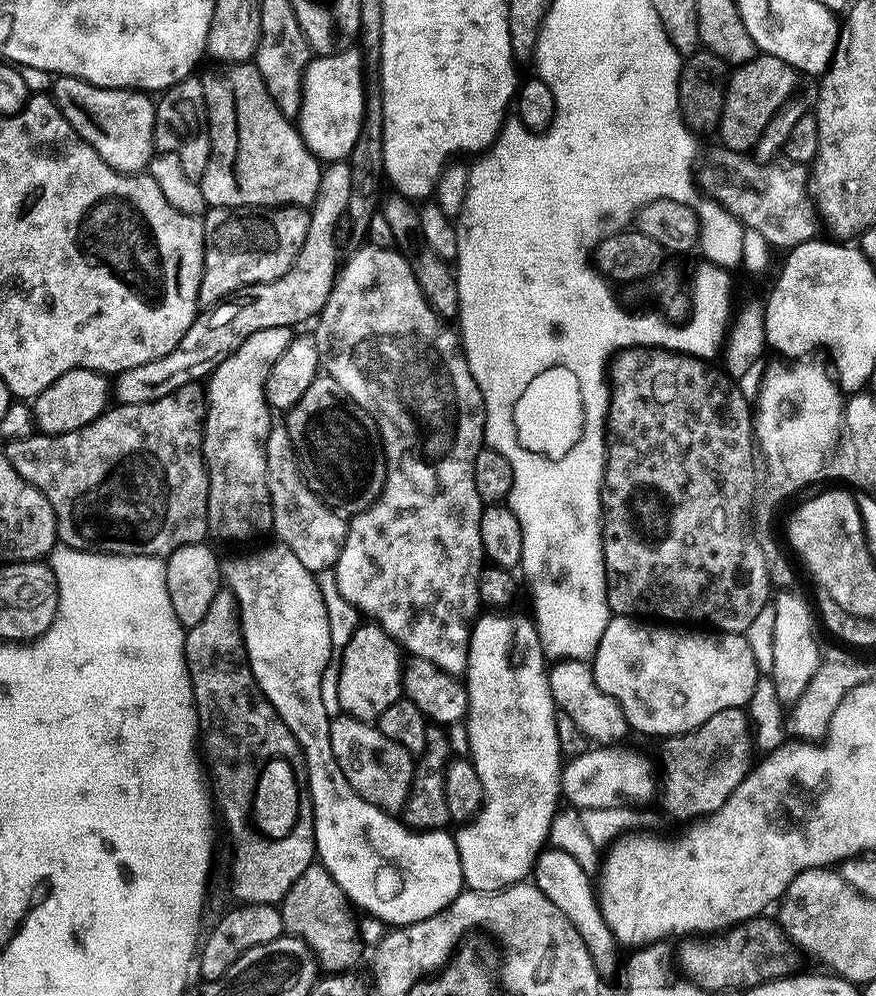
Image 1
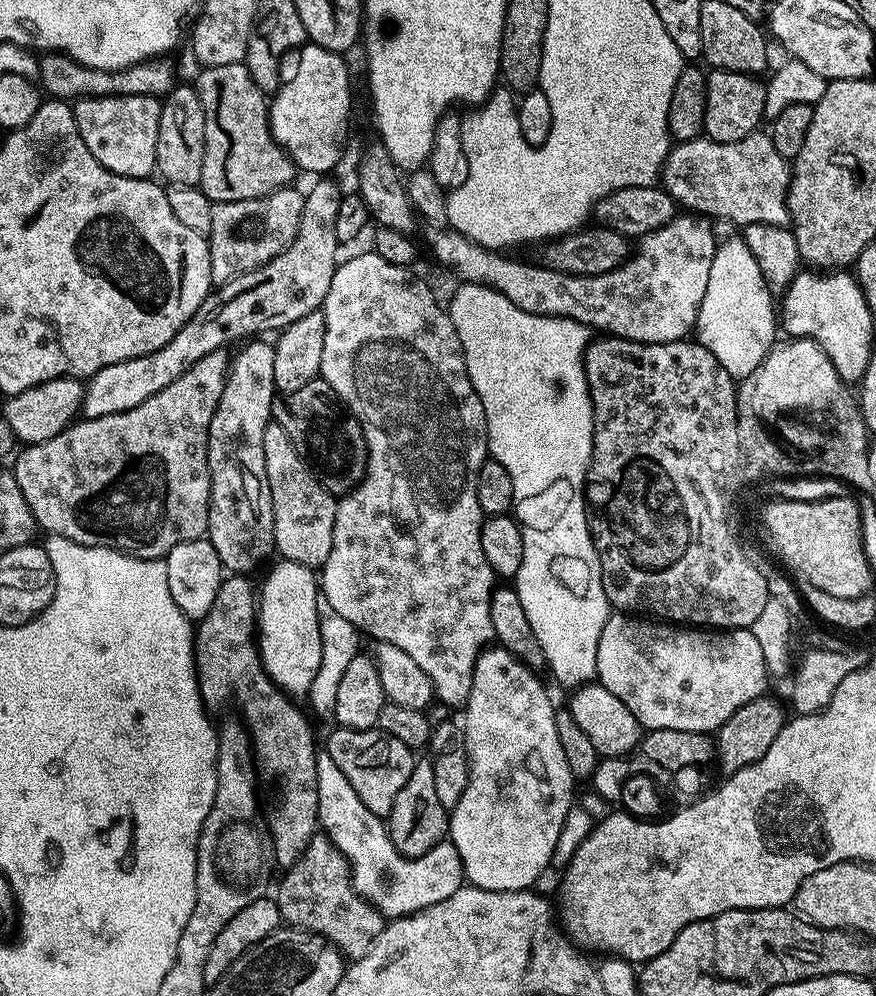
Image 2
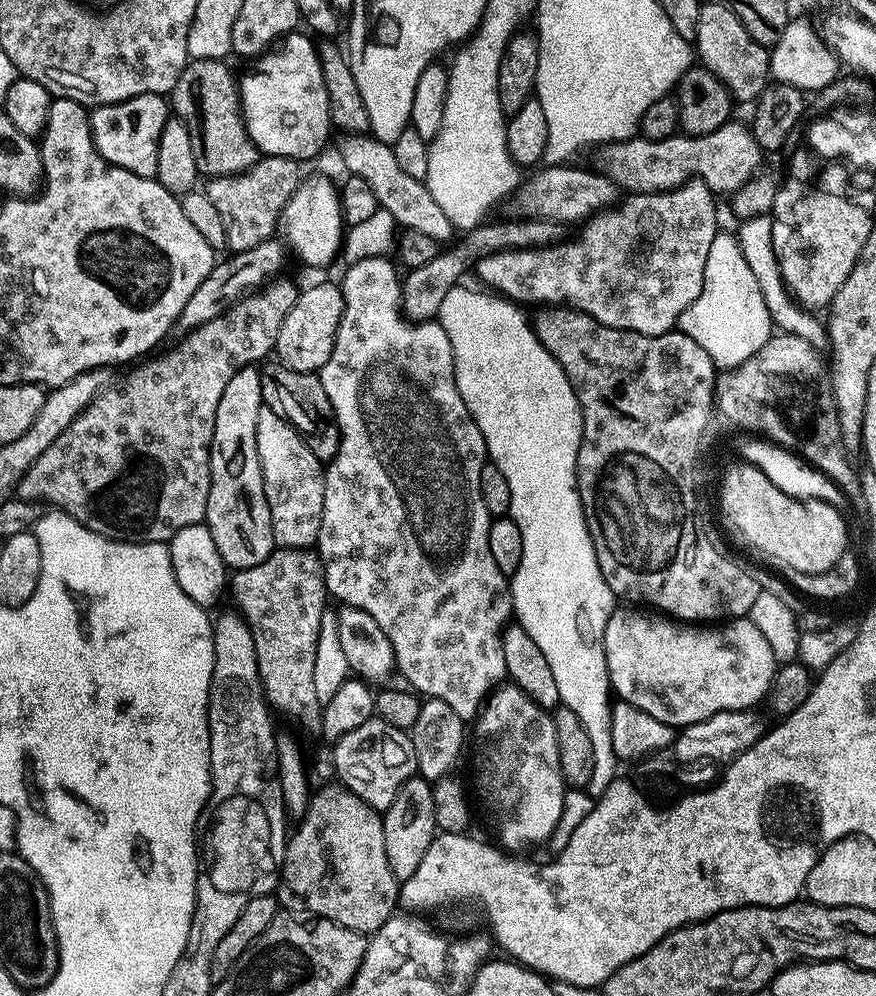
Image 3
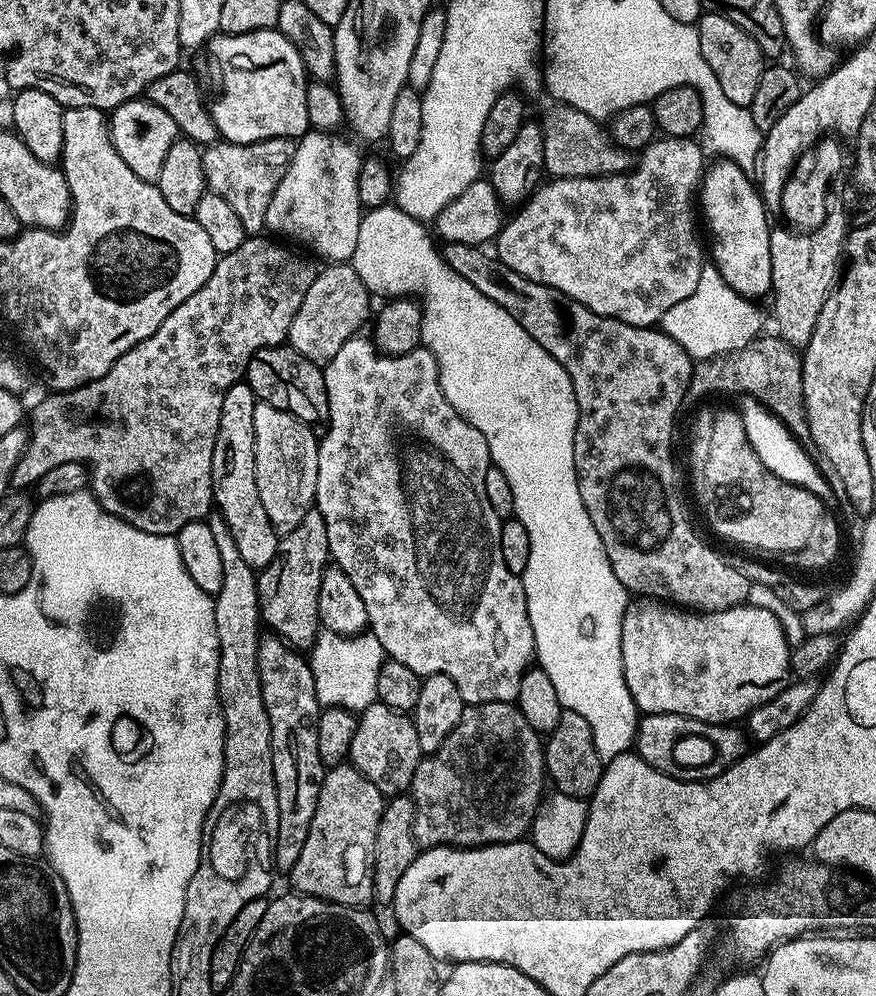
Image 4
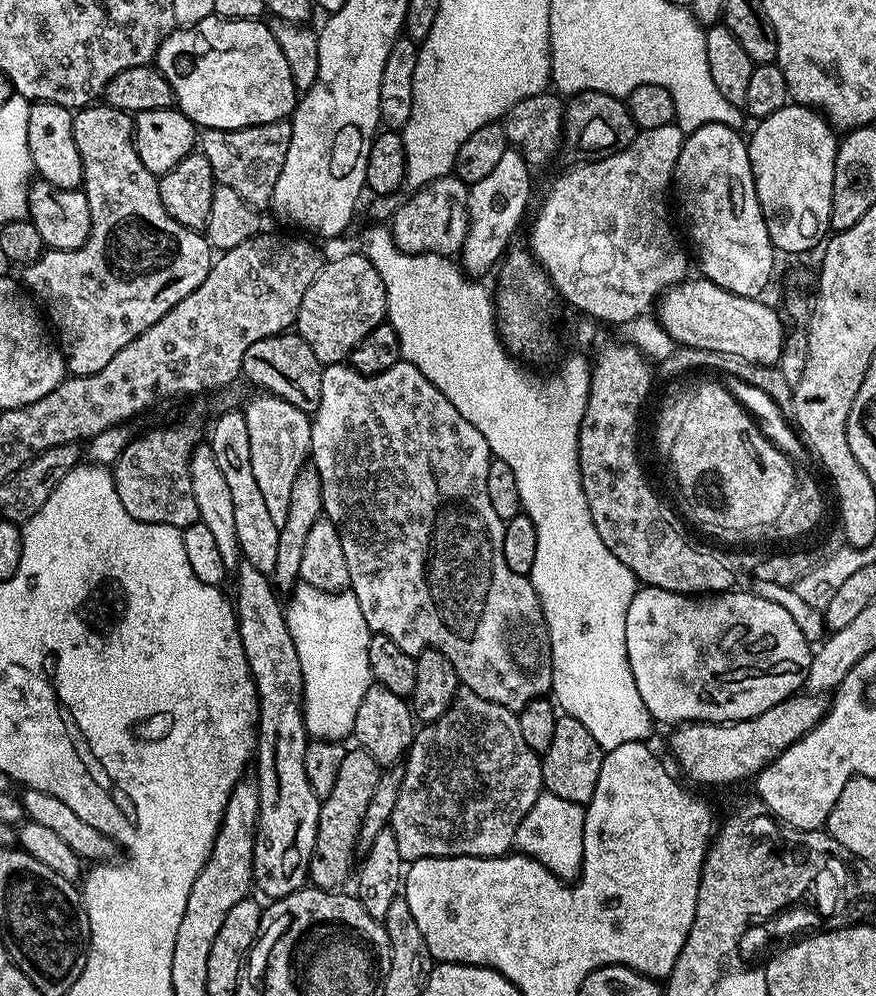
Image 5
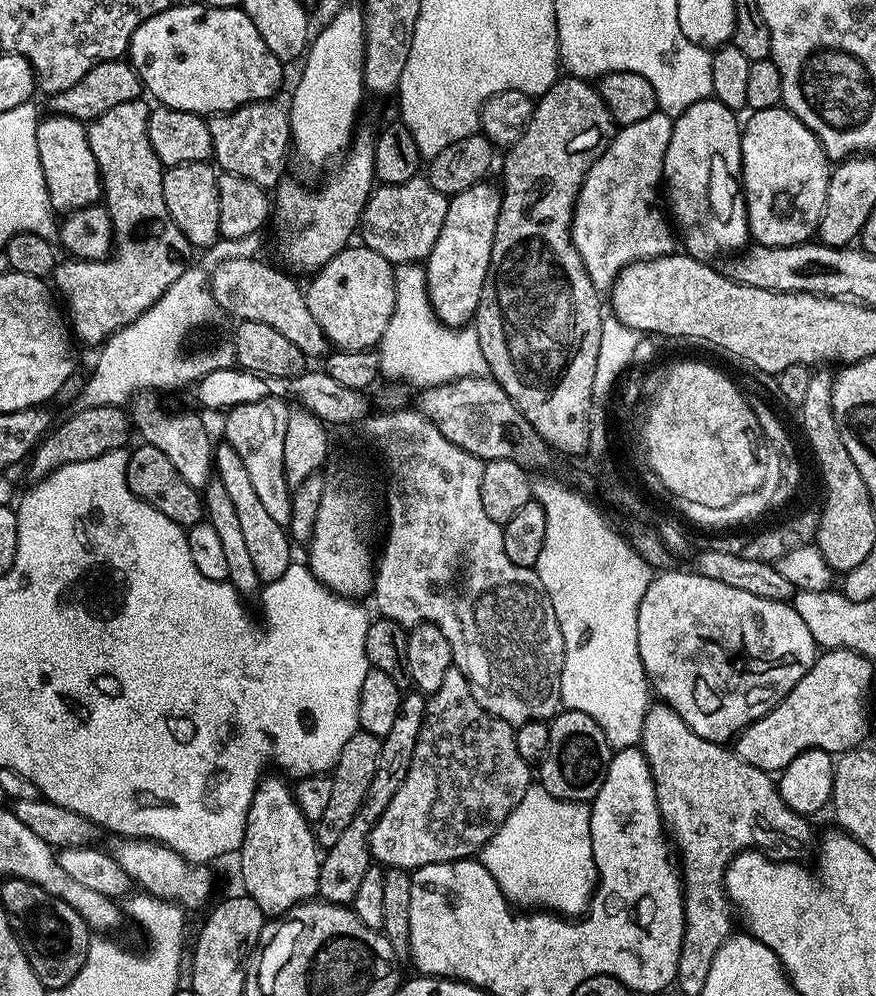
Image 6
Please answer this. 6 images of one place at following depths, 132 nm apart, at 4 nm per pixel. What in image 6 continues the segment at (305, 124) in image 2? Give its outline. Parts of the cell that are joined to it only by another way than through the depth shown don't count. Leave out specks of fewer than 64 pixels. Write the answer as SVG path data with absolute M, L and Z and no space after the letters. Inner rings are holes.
M203 2L173 3L136 27L126 56L138 74L143 91L153 101L156 99L157 105L194 112L205 118L221 112L232 112L259 100L268 100L281 91L280 83L284 80L285 65L273 54L270 46L262 42L262 34L258 34L254 22L250 22L241 7L207 8Z

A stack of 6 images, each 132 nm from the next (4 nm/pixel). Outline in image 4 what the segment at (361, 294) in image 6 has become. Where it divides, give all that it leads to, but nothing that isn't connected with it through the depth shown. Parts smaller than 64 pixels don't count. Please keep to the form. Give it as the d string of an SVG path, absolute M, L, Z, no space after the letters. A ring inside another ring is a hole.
M332 262L321 267L316 273L310 290L306 290L306 298L302 298L302 306L298 306L298 314L294 314L294 322L290 322L287 347L298 350L302 358L310 358L310 362L318 365L329 364L346 346L352 336L361 331L360 328L369 319L368 300L370 293L368 287L358 278L352 269L351 263Z

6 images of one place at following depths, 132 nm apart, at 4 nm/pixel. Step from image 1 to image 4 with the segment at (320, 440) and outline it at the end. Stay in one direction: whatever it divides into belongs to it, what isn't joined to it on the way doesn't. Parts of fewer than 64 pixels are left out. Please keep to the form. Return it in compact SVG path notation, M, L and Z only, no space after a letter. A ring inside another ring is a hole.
M287 346L258 349L248 363L246 383L250 390L254 390L259 403L269 404L278 410L288 412L309 426L327 425L328 395L324 369L321 365L310 362L310 358L302 358L298 350Z

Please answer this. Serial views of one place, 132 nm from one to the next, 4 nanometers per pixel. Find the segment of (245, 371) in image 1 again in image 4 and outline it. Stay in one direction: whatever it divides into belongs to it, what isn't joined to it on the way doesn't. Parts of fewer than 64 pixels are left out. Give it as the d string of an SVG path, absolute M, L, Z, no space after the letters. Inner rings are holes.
M246 382L235 384L230 386L230 390L226 390L226 398L222 398L222 418L218 422L218 438L212 459L212 498L215 511L220 514L226 522L226 526L229 527L243 561L255 570L265 568L272 561L278 543L274 526L270 526L270 518L266 518L262 498L258 498L258 478L254 458L254 410L257 403L254 390L250 390L250 386Z

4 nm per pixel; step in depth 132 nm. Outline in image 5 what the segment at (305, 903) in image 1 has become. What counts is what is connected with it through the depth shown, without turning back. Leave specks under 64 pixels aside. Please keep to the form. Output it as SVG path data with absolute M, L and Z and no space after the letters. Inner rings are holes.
M356 746L342 758L342 766L338 769L334 790L323 797L318 814L318 830L314 842L314 854L308 867L309 881L317 888L336 890L348 875L354 872L352 856L356 852L356 839L362 826L362 818L366 818L366 806L370 806L370 798L374 798L374 789L378 787L378 778L382 768L376 759L363 748Z

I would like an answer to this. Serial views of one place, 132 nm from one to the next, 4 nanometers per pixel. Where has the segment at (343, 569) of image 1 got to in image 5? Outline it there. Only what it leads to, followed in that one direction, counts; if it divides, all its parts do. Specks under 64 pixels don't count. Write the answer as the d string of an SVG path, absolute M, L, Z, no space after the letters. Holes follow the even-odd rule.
M344 362L327 365L322 374L322 402L318 402L318 410L311 422L310 464L318 470L318 478L322 478L323 515L334 522L338 538L342 538L342 554L346 554L346 566L350 569L350 590L354 598L358 598L358 606L362 606L362 618L366 618L368 629L375 635L390 638L390 642L395 642L401 650L406 650L406 654L414 657L427 648L446 654L463 687L474 690L474 694L490 702L506 706L514 713L520 713L532 700L547 697L552 690L552 647L548 623L531 579L514 574L514 570L506 566L506 557L502 554L505 521L498 518L486 494L486 470L490 470L494 458L486 438L482 438L477 428L470 426L470 422L454 410L450 398L439 392L422 370L407 362L390 366L390 370L373 376L363 376L357 368Z

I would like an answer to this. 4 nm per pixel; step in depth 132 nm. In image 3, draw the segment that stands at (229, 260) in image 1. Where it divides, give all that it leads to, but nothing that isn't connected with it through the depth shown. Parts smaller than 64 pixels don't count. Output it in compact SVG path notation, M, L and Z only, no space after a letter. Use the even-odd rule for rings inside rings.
M261 155L250 170L229 176L214 176L205 183L208 185L203 185L202 190L210 202L214 202L222 217L229 253L245 252L277 235L282 210L300 185L300 168L301 161L285 156Z

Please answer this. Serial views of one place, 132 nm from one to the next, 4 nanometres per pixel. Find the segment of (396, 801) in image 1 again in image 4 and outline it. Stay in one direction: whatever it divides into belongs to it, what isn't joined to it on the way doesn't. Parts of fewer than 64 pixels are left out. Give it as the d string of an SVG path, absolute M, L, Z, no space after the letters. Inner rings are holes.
M375 703L359 713L354 730L354 742L350 742L348 760L378 786L385 797L391 798L407 793L412 786L414 770L422 759L418 746L418 730L411 715L390 710L390 706Z

